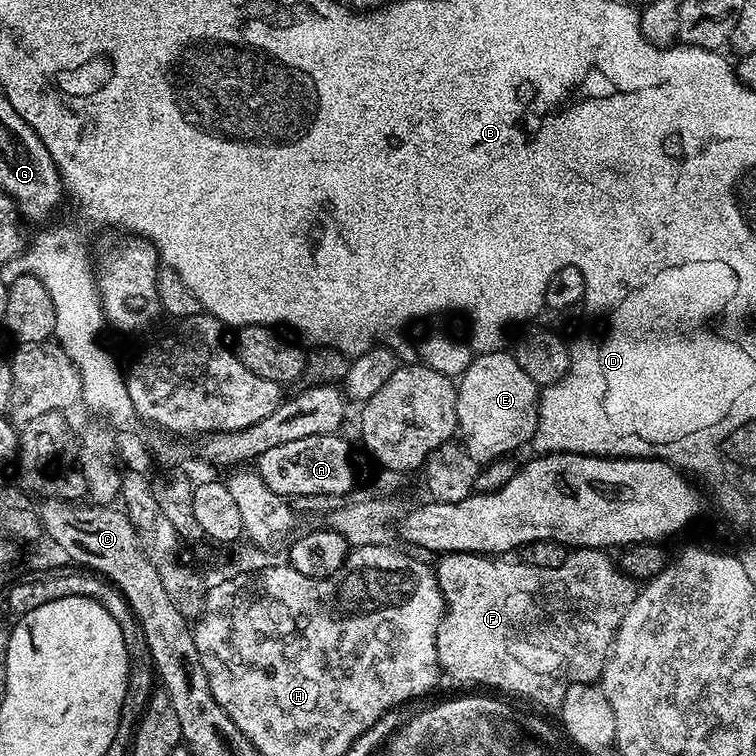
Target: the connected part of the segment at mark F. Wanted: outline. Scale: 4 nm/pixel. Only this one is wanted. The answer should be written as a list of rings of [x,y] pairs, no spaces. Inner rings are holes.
[[[581,548],[572,550],[565,555],[562,566],[557,568],[535,568],[523,562],[511,564],[508,558],[493,558],[488,554],[477,554],[474,552],[450,552],[439,557],[440,565],[435,565],[434,571],[436,580],[440,583],[440,589],[444,592],[446,607],[444,617],[438,630],[438,658],[441,669],[448,672],[456,680],[473,680],[476,684],[485,684],[485,689],[501,688],[504,692],[513,692],[516,696],[525,696],[528,700],[533,700],[536,704],[541,704],[544,708],[559,709],[560,699],[564,696],[570,684],[580,681],[592,682],[604,671],[604,656],[608,653],[609,646],[612,645],[612,635],[616,632],[616,627],[622,622],[626,610],[634,602],[638,591],[638,584],[633,577],[625,574],[614,560],[611,560],[607,551],[599,548]],[[608,574],[609,578],[616,584],[603,584],[598,580],[599,576]]]

